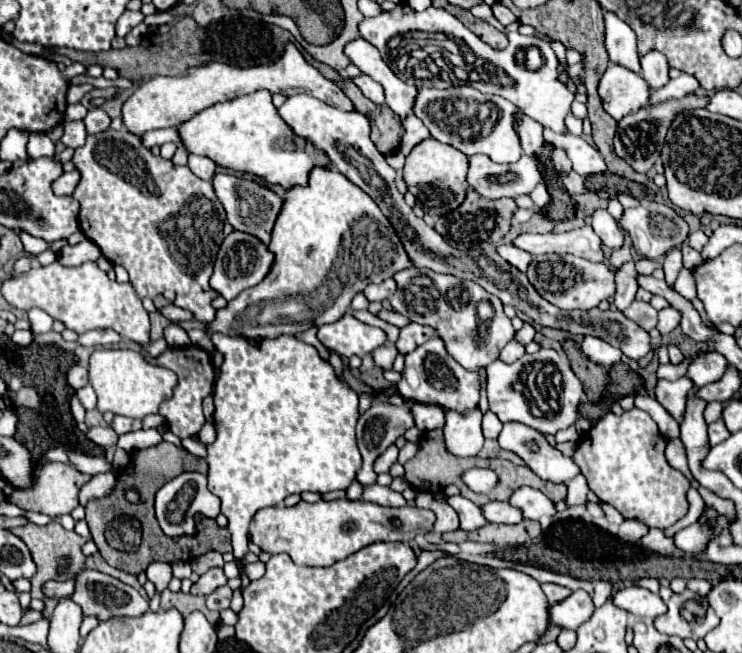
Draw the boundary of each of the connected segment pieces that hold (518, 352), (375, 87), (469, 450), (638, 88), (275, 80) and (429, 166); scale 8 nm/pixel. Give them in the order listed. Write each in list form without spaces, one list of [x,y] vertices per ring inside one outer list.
[[[511,340],[503,350],[501,350],[501,354],[499,354],[499,360],[503,360],[503,362],[507,362],[507,364],[511,364],[511,362],[515,362],[515,360],[519,360],[521,356],[525,354],[525,348],[517,342],[517,340]]]
[[[359,76],[359,78],[353,78],[353,82],[361,88],[361,92],[375,104],[383,104],[385,102],[385,94],[383,94],[383,86],[379,82],[375,82],[373,78],[369,76]]]
[[[471,410],[465,414],[447,412],[447,424],[443,428],[447,450],[455,456],[477,456],[483,446],[481,434],[481,410]]]
[[[610,63],[601,78],[599,96],[607,114],[619,122],[631,112],[647,106],[651,90],[641,74],[635,74],[625,66]]]
[[[287,42],[279,60],[269,64],[241,68],[241,66],[229,66],[225,62],[205,62],[201,66],[187,68],[185,76],[155,76],[143,82],[133,92],[133,96],[123,104],[123,124],[127,126],[129,132],[137,136],[163,126],[181,126],[183,122],[191,120],[195,114],[217,102],[227,102],[237,96],[251,94],[263,88],[267,88],[273,94],[281,92],[287,96],[307,92],[309,96],[315,96],[339,110],[355,112],[355,106],[345,96],[345,92],[335,82],[327,80],[313,64],[309,64],[293,42]]]
[[[435,138],[423,140],[413,148],[413,152],[407,156],[403,176],[407,182],[407,190],[417,198],[417,204],[433,216],[443,216],[459,208],[467,194],[467,168],[469,160],[463,156],[463,152],[451,148],[449,144],[443,144]]]

